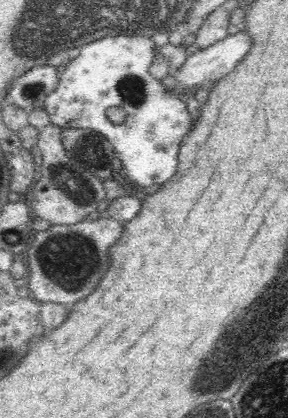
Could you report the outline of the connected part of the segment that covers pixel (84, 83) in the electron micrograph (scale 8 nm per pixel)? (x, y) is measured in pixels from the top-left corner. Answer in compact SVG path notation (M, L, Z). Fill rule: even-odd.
M145 35L106 36L80 47L80 54L71 59L65 71L59 77L57 88L45 97L41 105L49 114L50 124L66 128L83 128L101 132L114 146L114 156L122 162L123 180L132 189L135 184L150 190L171 180L177 172L178 152L183 137L192 130L193 119L189 114L185 102L179 99L180 89L177 91L165 88L161 80L151 76L149 67L157 56L157 45L152 37ZM113 106L122 106L127 111L127 117L119 125L113 124L107 118L107 110Z

